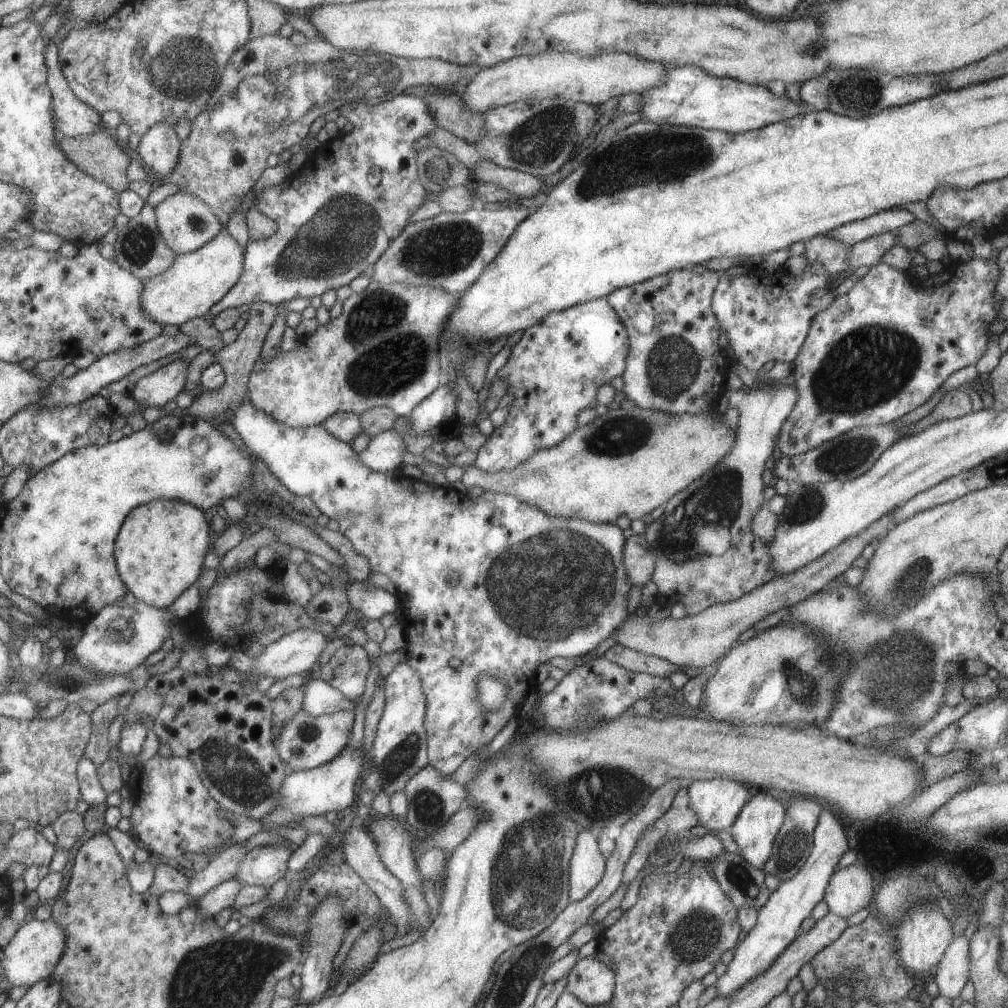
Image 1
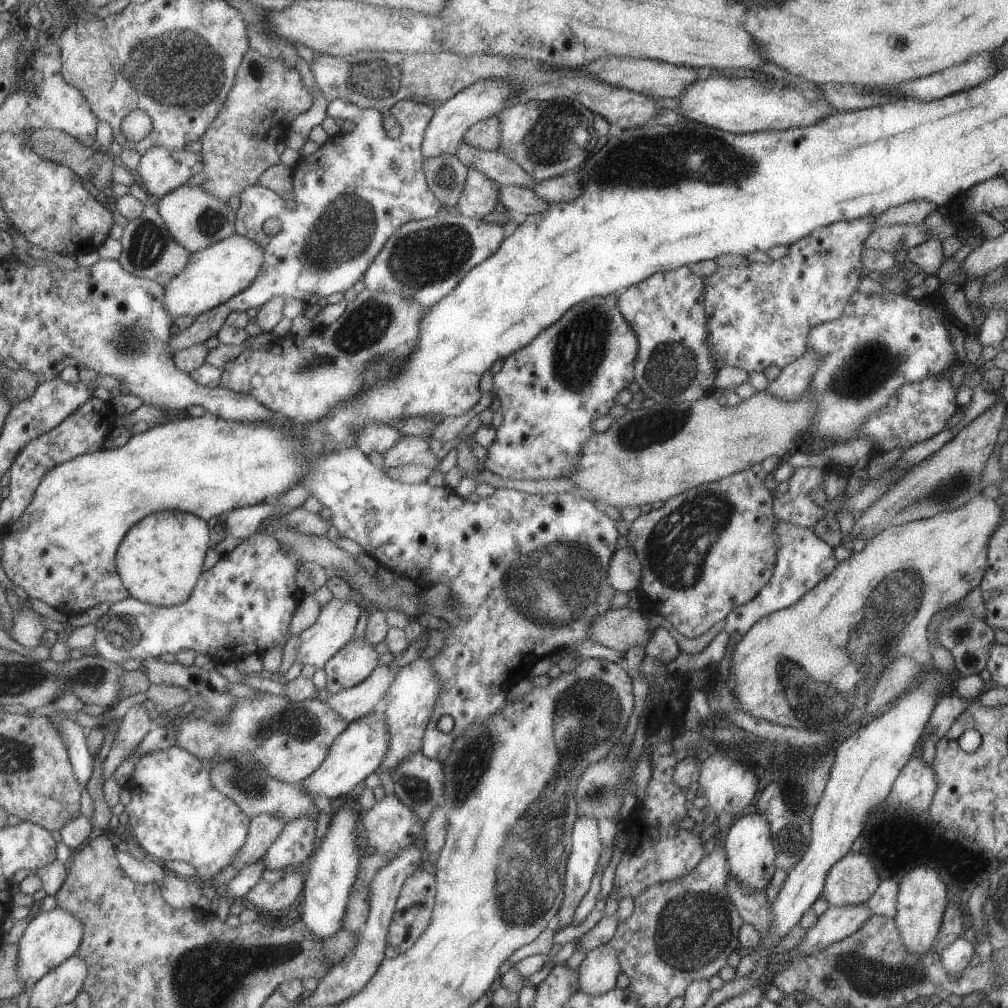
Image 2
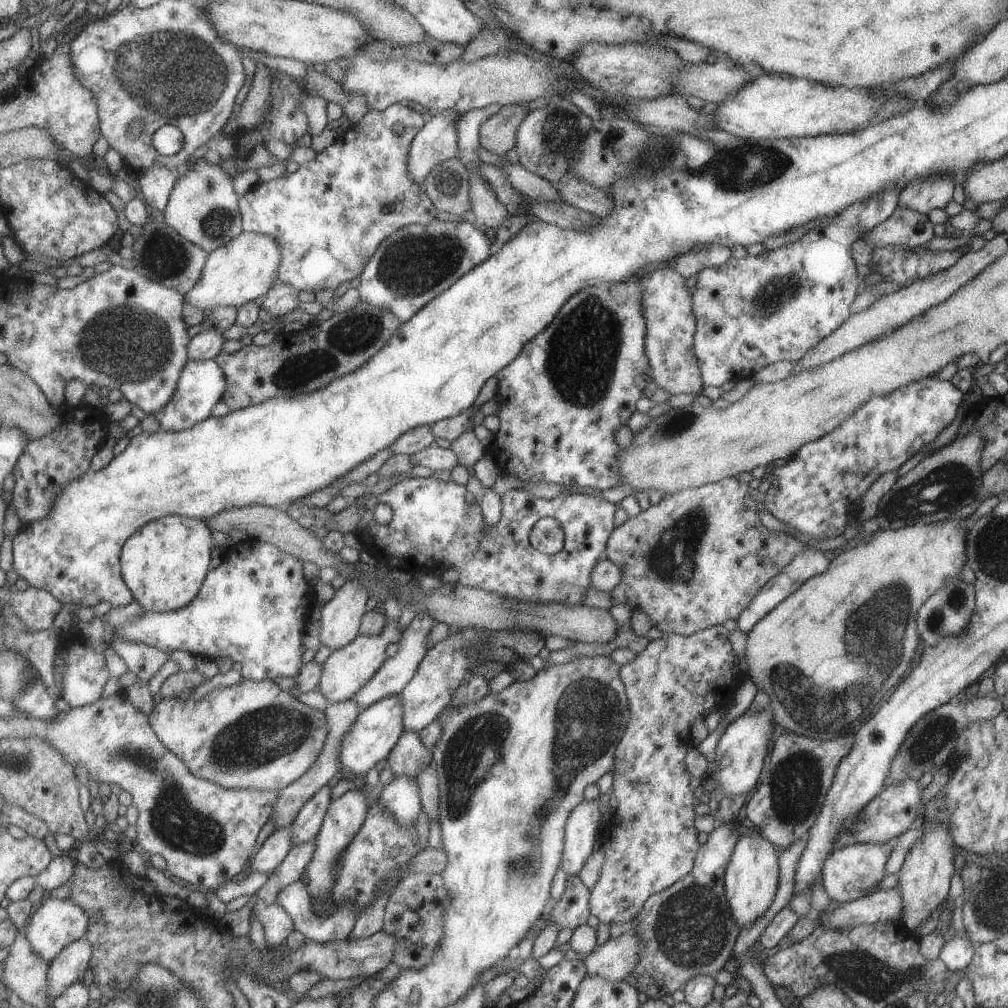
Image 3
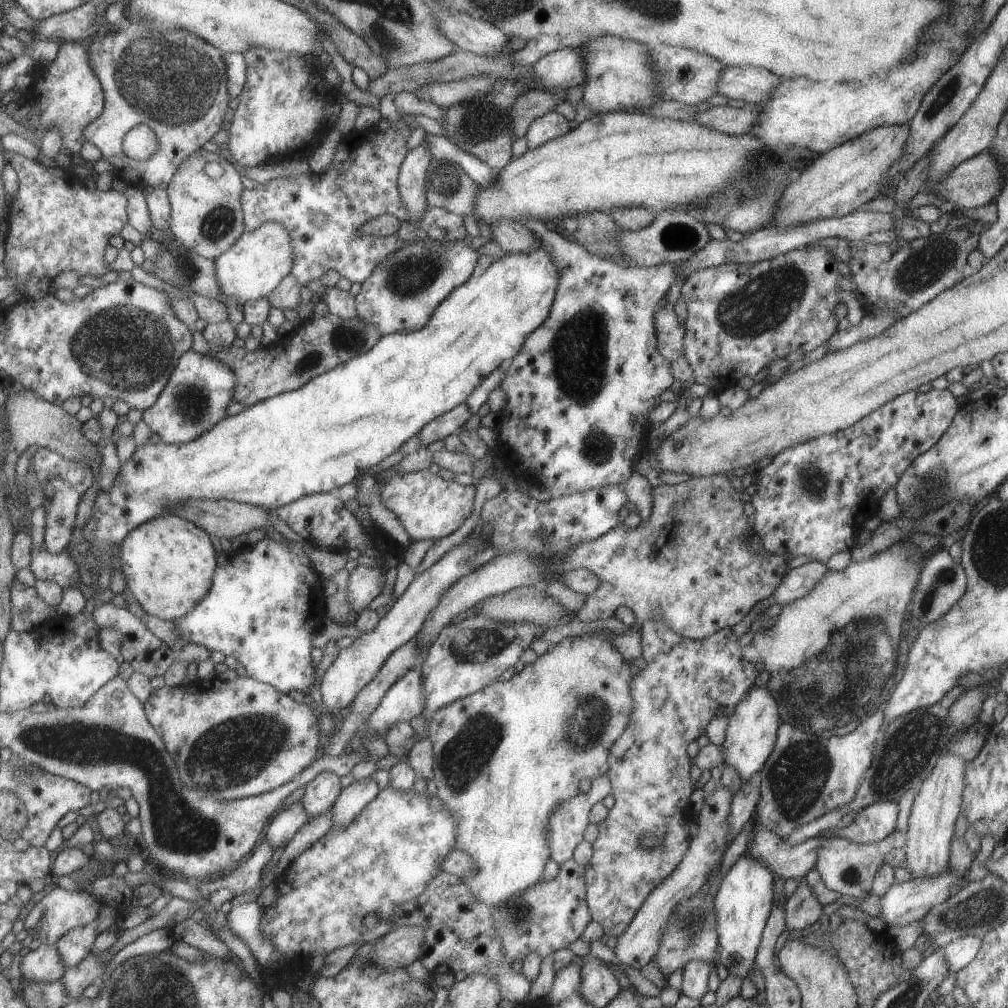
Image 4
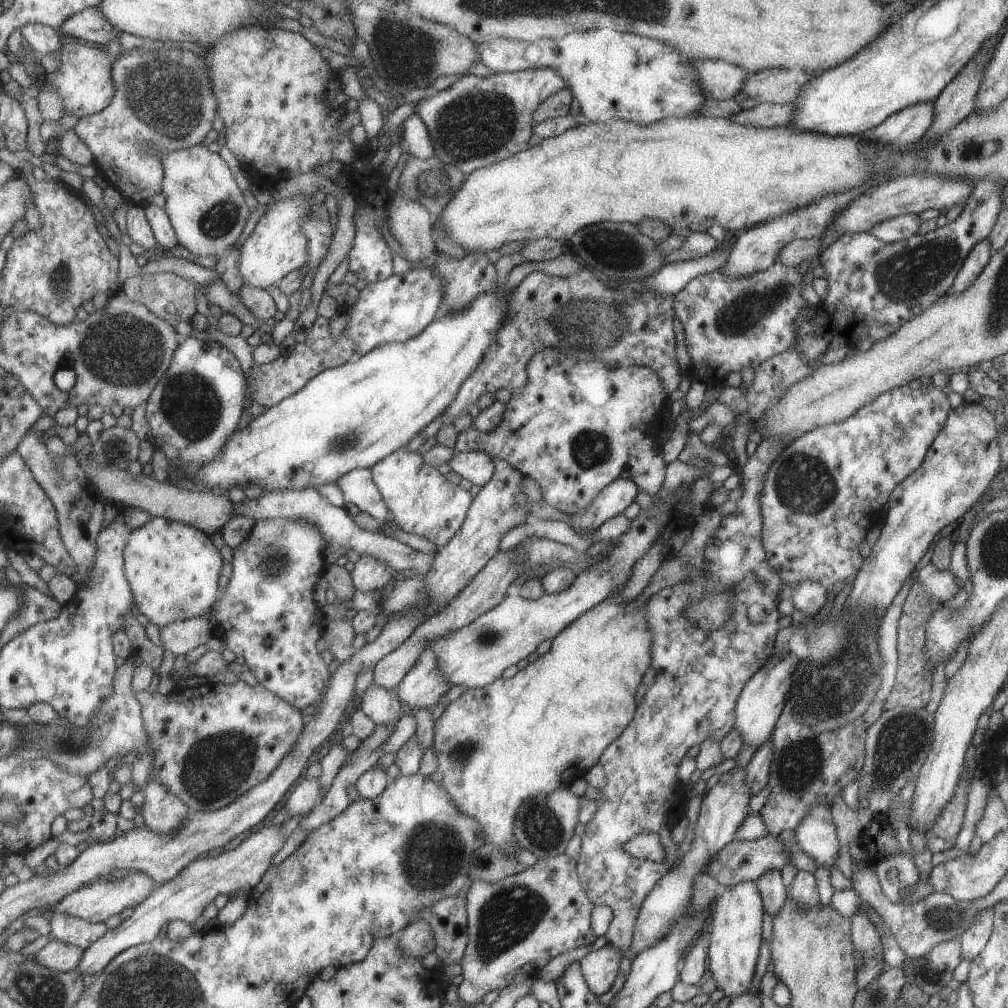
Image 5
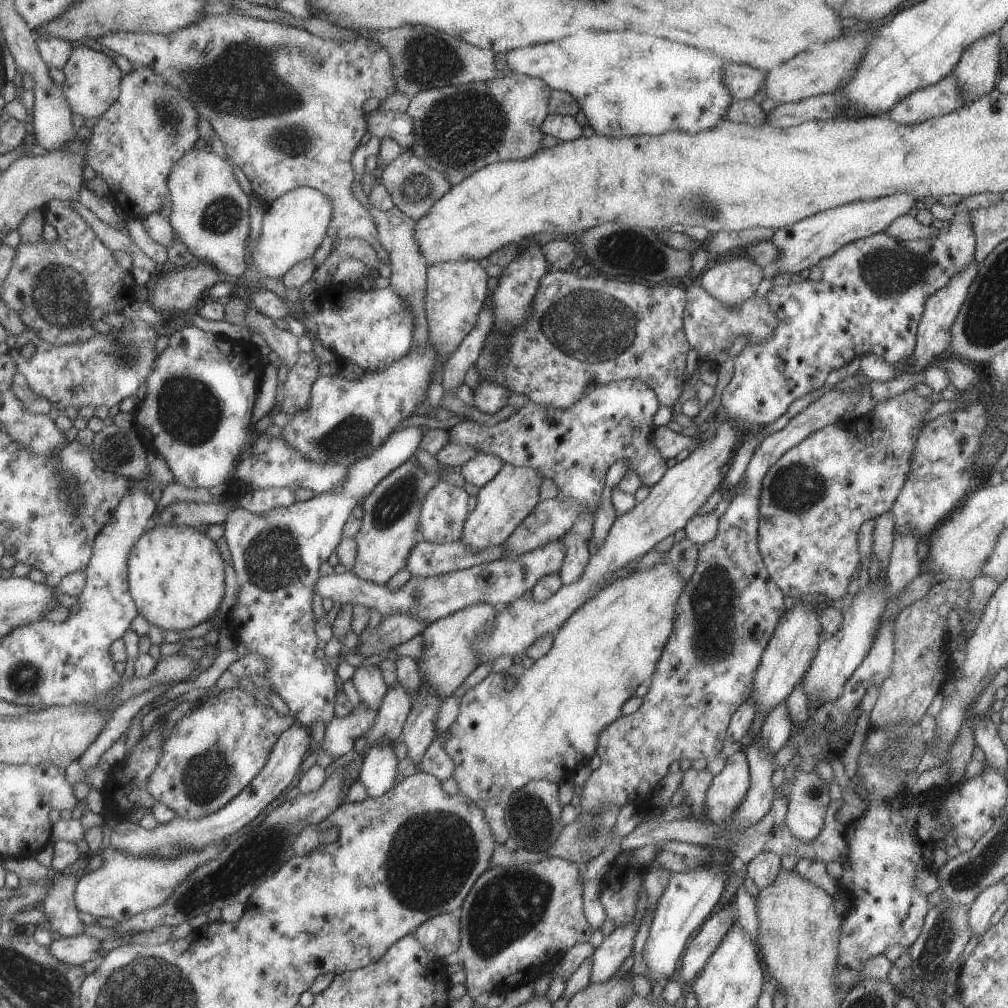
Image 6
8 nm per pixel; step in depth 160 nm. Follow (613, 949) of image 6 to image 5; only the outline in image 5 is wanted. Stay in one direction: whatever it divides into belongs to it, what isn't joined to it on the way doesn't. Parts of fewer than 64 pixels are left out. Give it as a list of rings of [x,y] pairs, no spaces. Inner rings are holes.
[[[607,942],[600,949],[589,951],[578,960],[583,980],[595,996],[611,988],[622,958],[619,949]]]

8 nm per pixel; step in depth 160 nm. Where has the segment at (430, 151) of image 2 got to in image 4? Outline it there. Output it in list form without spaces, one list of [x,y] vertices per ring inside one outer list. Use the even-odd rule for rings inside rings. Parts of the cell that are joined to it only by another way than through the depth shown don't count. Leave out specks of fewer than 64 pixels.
[[[421,142],[405,155],[399,167],[397,190],[411,223],[417,223],[418,217],[421,217],[427,208],[424,172],[431,158],[426,145]]]

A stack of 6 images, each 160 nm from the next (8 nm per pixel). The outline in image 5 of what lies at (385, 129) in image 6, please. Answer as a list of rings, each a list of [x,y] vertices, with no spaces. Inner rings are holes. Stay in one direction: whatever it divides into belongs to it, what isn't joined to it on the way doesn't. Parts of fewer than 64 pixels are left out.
[[[415,112],[402,121],[401,128],[401,144],[409,155],[420,159],[434,156],[429,130]]]

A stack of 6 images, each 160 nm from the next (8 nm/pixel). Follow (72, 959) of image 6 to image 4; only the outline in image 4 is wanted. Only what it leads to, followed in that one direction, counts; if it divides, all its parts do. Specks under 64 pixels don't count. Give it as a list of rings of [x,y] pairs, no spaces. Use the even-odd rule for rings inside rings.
[[[44,942],[22,956],[19,968],[21,979],[48,983],[60,980],[66,966],[55,944]]]

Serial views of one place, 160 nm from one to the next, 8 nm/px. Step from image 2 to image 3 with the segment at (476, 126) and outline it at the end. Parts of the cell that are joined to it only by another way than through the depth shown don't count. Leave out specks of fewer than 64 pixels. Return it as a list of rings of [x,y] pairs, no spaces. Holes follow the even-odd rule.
[[[527,103],[500,105],[499,110],[487,117],[478,130],[479,145],[485,150],[502,155],[516,145],[516,130],[530,111]]]

